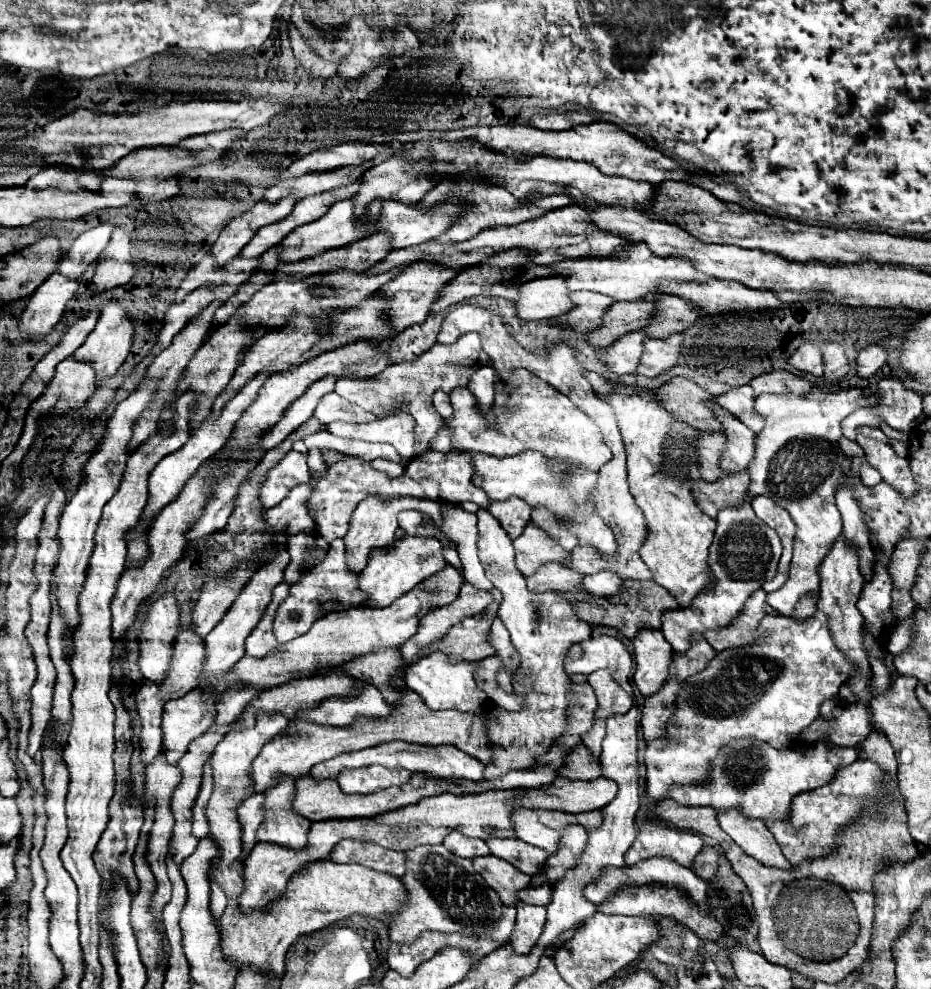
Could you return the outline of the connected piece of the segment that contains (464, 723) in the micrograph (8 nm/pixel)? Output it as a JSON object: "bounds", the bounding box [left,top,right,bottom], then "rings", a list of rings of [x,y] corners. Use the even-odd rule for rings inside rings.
{"bounds":[252,690,492,792],"rings":[[[406,690],[400,698],[398,706],[390,708],[390,716],[384,718],[358,718],[354,724],[346,728],[334,728],[326,724],[306,722],[306,720],[292,720],[286,730],[282,730],[278,736],[274,736],[258,754],[258,758],[252,762],[252,780],[256,792],[264,792],[266,788],[274,786],[278,782],[280,774],[290,774],[294,778],[306,776],[314,764],[320,764],[324,760],[330,760],[342,752],[354,752],[362,748],[370,748],[382,742],[390,740],[404,740],[414,744],[426,744],[426,746],[438,746],[438,744],[450,744],[460,748],[462,752],[482,760],[488,764],[492,760],[492,750],[488,746],[486,738],[486,716],[478,714],[466,714],[458,710],[430,710],[422,698]]]}

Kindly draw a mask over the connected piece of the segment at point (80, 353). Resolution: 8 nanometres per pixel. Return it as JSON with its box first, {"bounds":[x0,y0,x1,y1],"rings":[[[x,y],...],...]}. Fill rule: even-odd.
{"bounds":[74,302,134,384],"rings":[[[108,302],[98,318],[96,328],[88,334],[86,342],[74,352],[74,358],[78,362],[88,362],[94,364],[96,370],[96,384],[100,384],[102,380],[110,378],[116,374],[116,370],[122,366],[122,362],[126,360],[130,346],[132,346],[132,336],[134,336],[134,322],[128,318],[128,314],[124,312],[124,308],[120,306],[120,302]]]}

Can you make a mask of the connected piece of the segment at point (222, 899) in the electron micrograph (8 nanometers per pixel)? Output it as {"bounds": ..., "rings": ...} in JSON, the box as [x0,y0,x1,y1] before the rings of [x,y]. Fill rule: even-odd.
{"bounds":[210,882,226,920],"rings":[[[212,882],[212,894],[210,894],[210,910],[212,910],[212,916],[216,920],[220,920],[224,908],[226,908],[226,894],[218,888],[218,884]]]}

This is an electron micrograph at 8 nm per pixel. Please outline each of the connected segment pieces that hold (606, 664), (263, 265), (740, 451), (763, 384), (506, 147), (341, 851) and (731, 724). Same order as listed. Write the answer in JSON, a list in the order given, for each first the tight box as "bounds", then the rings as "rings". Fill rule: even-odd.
[{"bounds":[564,636,634,694],"rings":[[[594,636],[594,638],[584,640],[580,646],[584,650],[584,656],[578,658],[578,660],[566,658],[564,660],[566,672],[578,672],[578,674],[588,676],[590,672],[600,670],[600,668],[612,670],[614,680],[628,694],[634,692],[630,682],[628,682],[628,676],[630,676],[630,670],[632,670],[632,656],[618,638],[614,638],[614,636]]]},{"bounds":[256,246,278,276],"rings":[[[278,246],[276,248],[270,248],[268,252],[264,252],[260,256],[260,264],[258,264],[258,270],[256,272],[268,272],[266,276],[270,276],[270,270],[274,270],[278,266]]]},{"bounds":[714,406,754,472],"rings":[[[718,406],[714,410],[716,410],[716,418],[724,428],[724,436],[728,440],[720,458],[722,472],[746,470],[754,456],[754,432],[746,428],[740,420],[736,420],[732,414],[720,410]]]},{"bounds":[750,370,812,394],"rings":[[[774,370],[768,374],[762,374],[750,382],[754,388],[754,394],[786,394],[786,392],[796,392],[796,394],[808,394],[812,388],[812,382],[808,382],[802,376],[784,372],[784,370]]]},{"bounds":[450,122,742,204],"rings":[[[592,122],[586,126],[576,126],[570,130],[560,130],[560,132],[550,132],[550,130],[538,130],[526,124],[516,124],[516,126],[494,126],[494,128],[464,128],[464,130],[452,130],[450,140],[474,140],[486,146],[488,150],[502,152],[502,154],[512,154],[518,156],[518,152],[528,152],[530,156],[550,156],[550,158],[570,158],[570,160],[582,160],[594,164],[602,174],[608,176],[624,176],[630,180],[638,182],[650,182],[650,184],[660,184],[664,180],[692,180],[696,186],[702,186],[710,190],[716,198],[724,202],[736,202],[742,204],[740,192],[732,184],[718,184],[710,176],[690,176],[684,172],[674,160],[664,156],[662,152],[648,148],[642,140],[634,138],[630,132],[618,128],[616,124],[610,122]]]},{"bounds":[330,840,406,878],"rings":[[[342,840],[342,844],[338,844],[338,848],[330,852],[330,860],[338,864],[360,864],[378,872],[398,876],[398,878],[404,876],[406,872],[402,852],[386,850],[362,840]]]},{"bounds":[644,612,854,800],"rings":[[[822,612],[806,622],[766,616],[754,644],[716,652],[708,666],[680,682],[672,716],[662,738],[648,742],[644,752],[648,794],[662,800],[670,784],[704,782],[718,748],[734,738],[754,736],[774,748],[788,748],[820,714],[820,704],[838,694],[854,670],[834,646]]]}]

